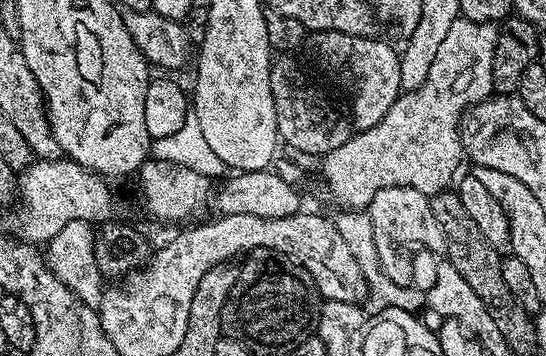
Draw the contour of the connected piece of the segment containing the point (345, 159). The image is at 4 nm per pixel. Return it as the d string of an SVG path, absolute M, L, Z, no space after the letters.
M463 18L450 26L442 46L438 46L438 54L430 65L430 74L426 74L426 82L412 92L404 92L386 110L386 118L378 122L378 126L370 126L355 134L349 135L342 146L330 150L322 157L322 173L328 192L344 210L364 210L368 203L378 194L378 190L386 190L390 186L406 186L418 190L429 198L437 196L449 187L448 184L457 179L461 171L460 159L465 159L464 147L460 145L460 118L467 113L473 104L482 102L493 95L492 67L494 66L494 46L496 45L496 24L483 24Z

